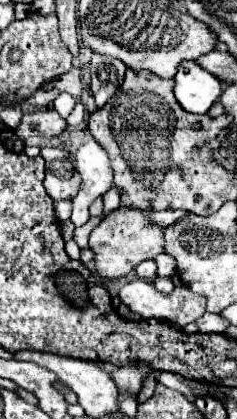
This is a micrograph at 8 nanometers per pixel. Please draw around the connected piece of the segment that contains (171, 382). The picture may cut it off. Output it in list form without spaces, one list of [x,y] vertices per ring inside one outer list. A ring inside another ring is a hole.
[[[162,371],[158,376],[157,380],[159,383],[162,383],[164,386],[176,389],[183,393],[190,402],[195,401],[195,396],[192,391],[184,384],[179,378],[173,373]]]

